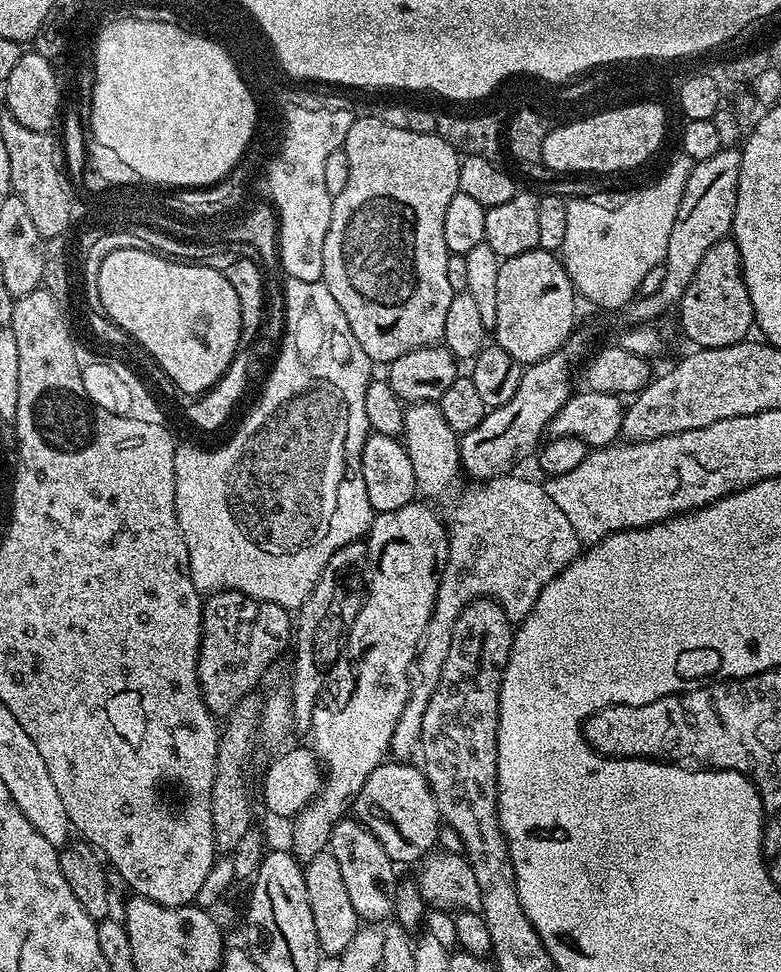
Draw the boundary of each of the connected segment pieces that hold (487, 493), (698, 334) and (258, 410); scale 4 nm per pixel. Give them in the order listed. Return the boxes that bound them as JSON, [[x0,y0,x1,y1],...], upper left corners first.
[[390,402,582,762],[679,240,753,348],[174,280,374,610]]

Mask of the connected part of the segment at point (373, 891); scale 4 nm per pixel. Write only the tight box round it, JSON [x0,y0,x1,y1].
[329,816,398,923]

